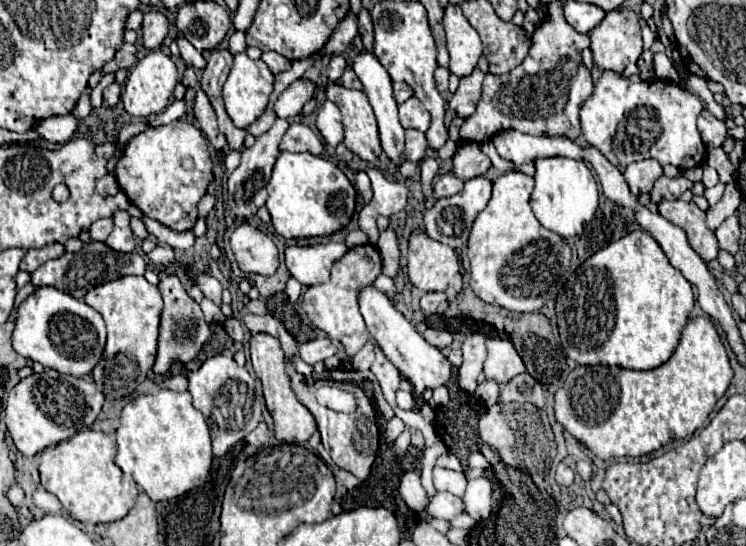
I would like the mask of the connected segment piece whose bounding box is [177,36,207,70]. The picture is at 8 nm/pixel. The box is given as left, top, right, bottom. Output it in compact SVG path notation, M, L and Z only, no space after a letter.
M179 36L177 38L177 44L179 44L179 52L181 52L181 58L185 60L185 64L187 66L193 66L193 68L197 68L197 70L205 70L205 66L207 66L207 62L205 62L205 58L183 38L183 36Z

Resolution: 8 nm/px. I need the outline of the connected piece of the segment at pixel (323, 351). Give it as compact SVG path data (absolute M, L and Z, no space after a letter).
M317 338L305 344L299 344L299 358L307 364L321 362L337 352L337 346L329 338Z

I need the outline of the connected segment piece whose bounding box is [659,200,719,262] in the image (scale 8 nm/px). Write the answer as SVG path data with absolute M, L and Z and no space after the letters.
M663 200L659 202L659 214L669 222L677 224L687 234L691 248L705 262L711 262L717 258L717 252L719 252L717 238L705 224L705 212L701 212L693 202Z

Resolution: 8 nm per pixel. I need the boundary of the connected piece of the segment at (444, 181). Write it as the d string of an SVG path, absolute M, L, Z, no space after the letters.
M447 172L447 174L443 174L443 176L435 182L435 186L433 186L433 196L435 196L435 198L453 196L453 194L457 194L461 188L463 188L463 180L457 178L455 174Z

